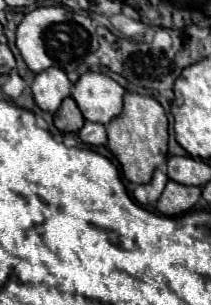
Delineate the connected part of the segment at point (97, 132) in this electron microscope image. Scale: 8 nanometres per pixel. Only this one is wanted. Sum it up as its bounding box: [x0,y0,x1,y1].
[79,122,107,146]

